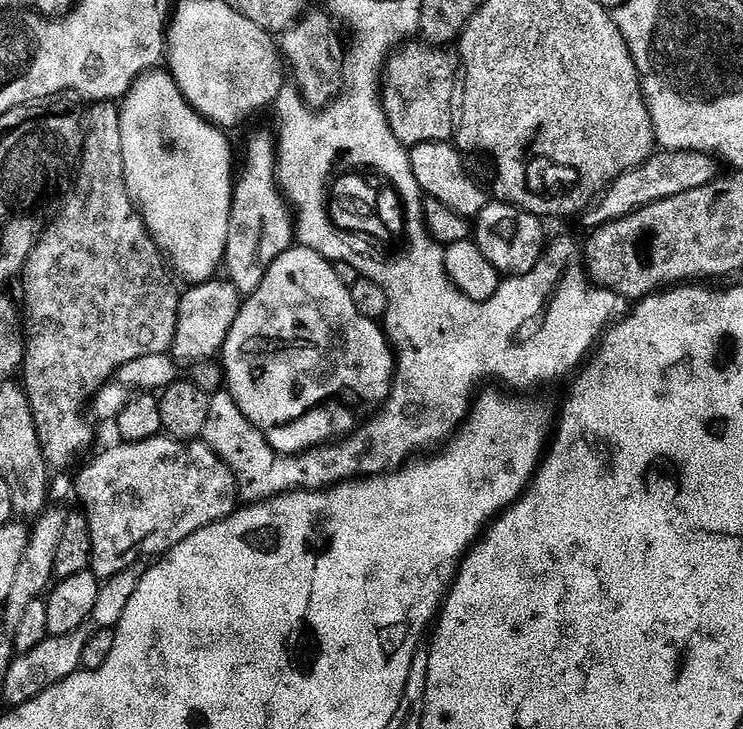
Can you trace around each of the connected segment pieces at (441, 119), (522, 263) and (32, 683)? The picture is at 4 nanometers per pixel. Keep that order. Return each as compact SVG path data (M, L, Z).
M405 43L397 47L389 55L382 71L382 103L384 116L390 130L398 138L398 142L405 146L417 144L431 144L433 142L448 142L453 139L457 126L457 117L452 116L452 99L458 96L458 60L455 55L447 52L444 46L429 46L427 43Z
M489 202L475 217L474 239L482 254L505 277L520 276L534 270L546 249L544 226L543 219L515 204Z
M92 610L90 617L82 622L78 630L71 631L70 634L47 636L36 648L19 653L8 667L7 674L2 678L2 684L4 684L2 690L8 705L16 707L32 701L50 686L56 685L58 681L64 681L79 671L86 645L102 630L105 630L105 627L100 624L100 620L96 620L96 612Z

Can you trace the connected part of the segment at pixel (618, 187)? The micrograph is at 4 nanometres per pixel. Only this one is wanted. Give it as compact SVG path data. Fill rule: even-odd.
M657 151L646 162L631 168L609 184L591 203L593 205L587 208L582 222L588 230L595 230L645 208L646 205L661 201L662 198L704 186L717 177L718 171L714 164L715 161L707 153Z

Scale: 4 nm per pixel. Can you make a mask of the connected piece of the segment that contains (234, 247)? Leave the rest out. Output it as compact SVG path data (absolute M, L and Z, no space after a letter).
M263 138L248 150L248 165L241 176L239 173L232 189L230 234L223 262L223 267L228 268L227 279L244 298L252 296L254 290L262 286L262 278L266 278L270 266L294 244L294 213L277 187L273 141Z

